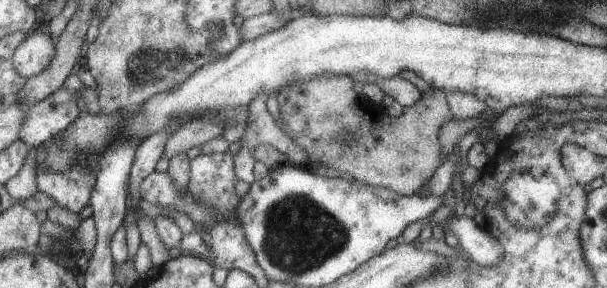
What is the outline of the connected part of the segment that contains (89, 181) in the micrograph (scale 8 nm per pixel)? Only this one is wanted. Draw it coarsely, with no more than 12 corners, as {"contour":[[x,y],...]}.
{"contour":[[77,163],[36,172],[38,192],[75,214],[89,206],[96,176]]}

